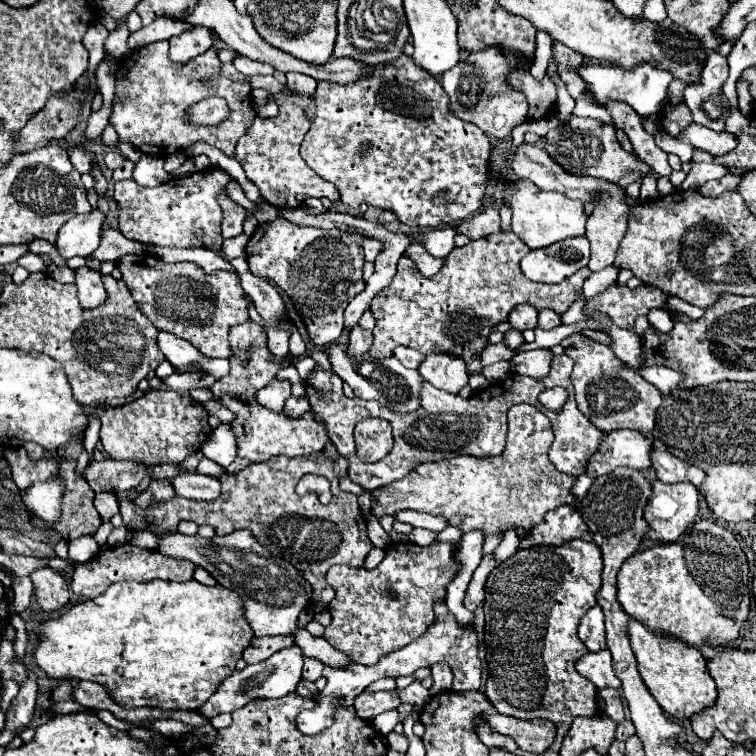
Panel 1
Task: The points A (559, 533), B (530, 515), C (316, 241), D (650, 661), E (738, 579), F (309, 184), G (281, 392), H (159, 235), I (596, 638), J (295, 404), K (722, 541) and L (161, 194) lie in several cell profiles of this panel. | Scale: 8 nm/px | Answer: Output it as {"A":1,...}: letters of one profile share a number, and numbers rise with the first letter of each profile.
{"A":1,"B":2,"C":3,"D":4,"E":5,"F":6,"G":7,"H":8,"I":9,"J":10,"K":5,"L":8}

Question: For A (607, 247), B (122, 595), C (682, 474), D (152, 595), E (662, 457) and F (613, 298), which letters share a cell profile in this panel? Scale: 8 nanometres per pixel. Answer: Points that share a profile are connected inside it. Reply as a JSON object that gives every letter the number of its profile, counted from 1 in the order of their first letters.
{"A":1,"B":2,"C":3,"D":2,"E":3,"F":4}

